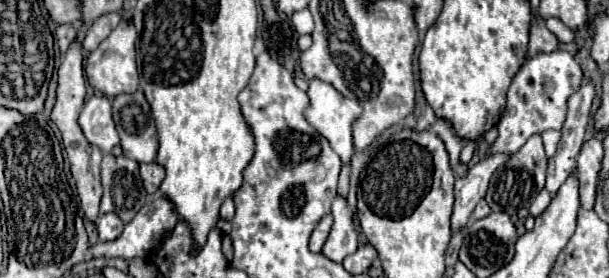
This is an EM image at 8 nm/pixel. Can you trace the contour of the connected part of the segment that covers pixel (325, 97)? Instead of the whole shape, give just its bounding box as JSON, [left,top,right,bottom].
[304,79,362,163]

